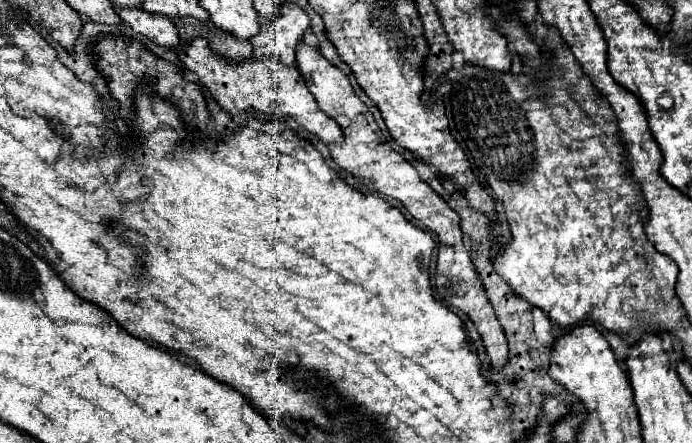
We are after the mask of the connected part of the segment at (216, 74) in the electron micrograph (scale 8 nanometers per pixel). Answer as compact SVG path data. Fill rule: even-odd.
M191 39L183 51L179 51L181 63L197 75L199 83L209 89L213 99L219 103L223 111L257 111L257 113L269 113L277 117L291 117L297 121L305 131L317 135L325 145L339 145L343 141L343 133L339 125L327 117L319 107L315 97L309 93L299 69L287 67L277 57L265 57L265 59L247 59L243 63L227 63L225 59L215 57L215 53L209 49L209 43L205 39Z

